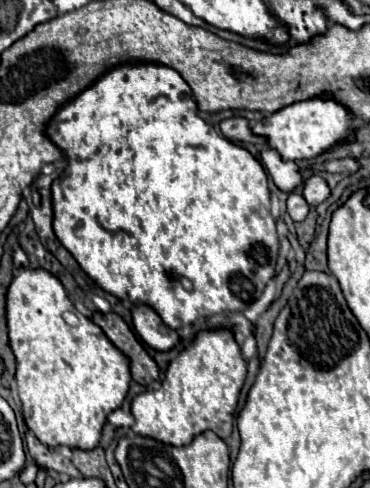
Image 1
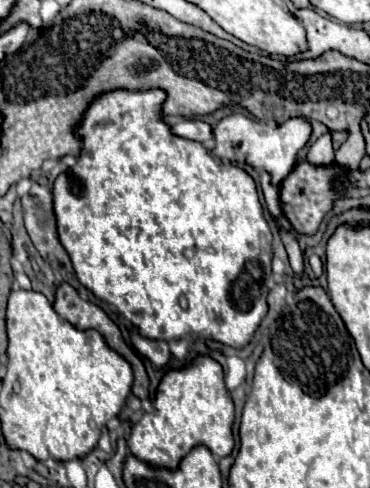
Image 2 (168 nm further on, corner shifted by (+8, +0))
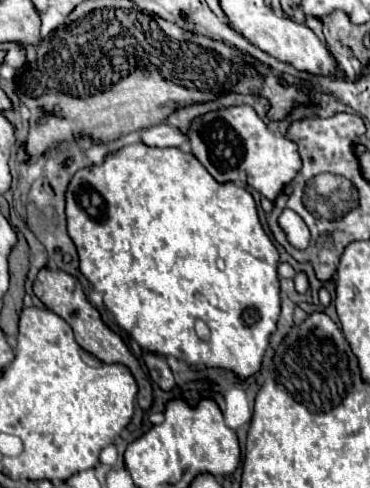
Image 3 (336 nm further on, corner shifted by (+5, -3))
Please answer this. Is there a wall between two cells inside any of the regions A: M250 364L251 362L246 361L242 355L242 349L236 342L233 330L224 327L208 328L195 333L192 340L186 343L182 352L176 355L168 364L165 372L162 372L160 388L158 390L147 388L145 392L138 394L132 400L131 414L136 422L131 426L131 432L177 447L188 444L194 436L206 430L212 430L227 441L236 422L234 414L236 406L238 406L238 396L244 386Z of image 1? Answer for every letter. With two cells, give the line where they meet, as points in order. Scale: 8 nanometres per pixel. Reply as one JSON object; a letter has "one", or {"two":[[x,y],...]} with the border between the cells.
{"A":"one"}

